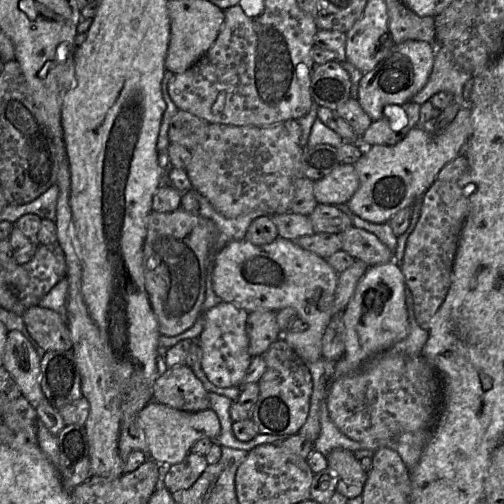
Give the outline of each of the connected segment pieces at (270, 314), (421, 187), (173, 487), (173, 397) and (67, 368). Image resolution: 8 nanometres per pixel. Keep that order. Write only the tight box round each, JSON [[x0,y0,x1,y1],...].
[[246,310,284,357],[348,105,471,223],[163,453,208,494],[153,365,209,412],[40,351,82,410]]

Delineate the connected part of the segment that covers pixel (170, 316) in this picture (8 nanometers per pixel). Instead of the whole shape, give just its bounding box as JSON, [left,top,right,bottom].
[142,206,216,336]

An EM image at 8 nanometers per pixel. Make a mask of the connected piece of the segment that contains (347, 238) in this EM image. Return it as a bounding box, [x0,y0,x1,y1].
[339,226,394,266]

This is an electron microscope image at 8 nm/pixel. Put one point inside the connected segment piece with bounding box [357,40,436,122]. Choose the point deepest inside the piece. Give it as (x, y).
(395, 80)

